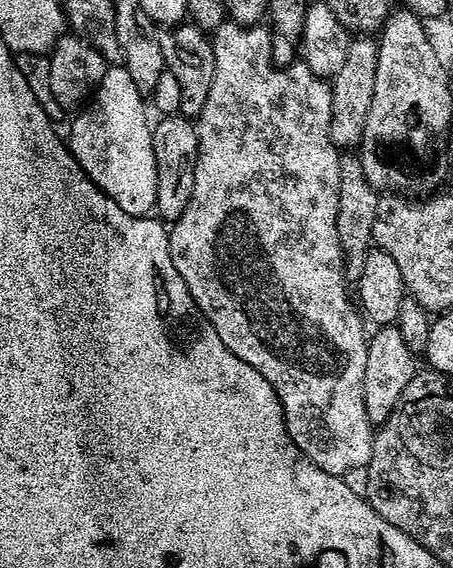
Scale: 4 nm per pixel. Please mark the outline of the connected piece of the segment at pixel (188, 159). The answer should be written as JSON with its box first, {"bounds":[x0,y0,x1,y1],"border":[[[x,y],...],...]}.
{"bounds":[151,115,199,224],"border":[[[186,115],[162,116],[151,128],[153,157],[157,165],[157,197],[155,211],[164,224],[175,223],[185,213],[193,193],[193,177],[199,152],[199,132],[196,124]]]}

